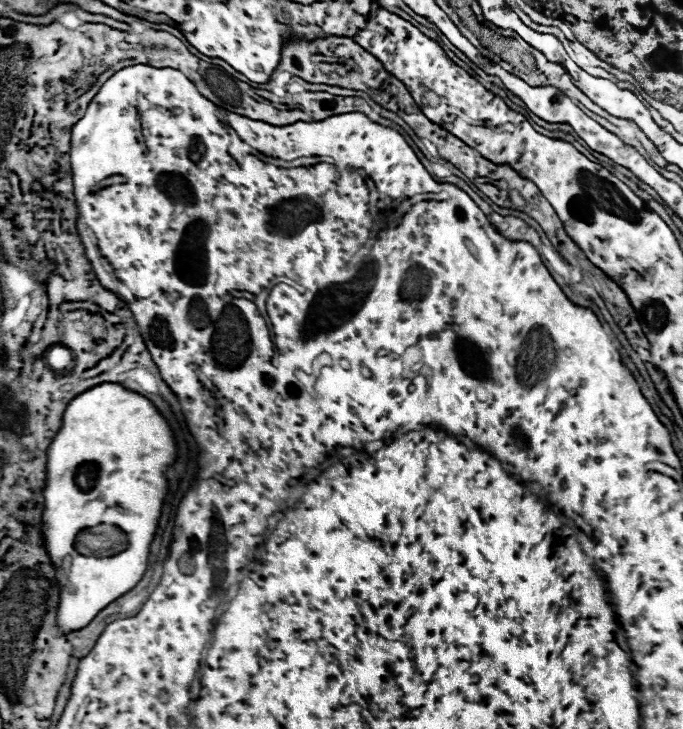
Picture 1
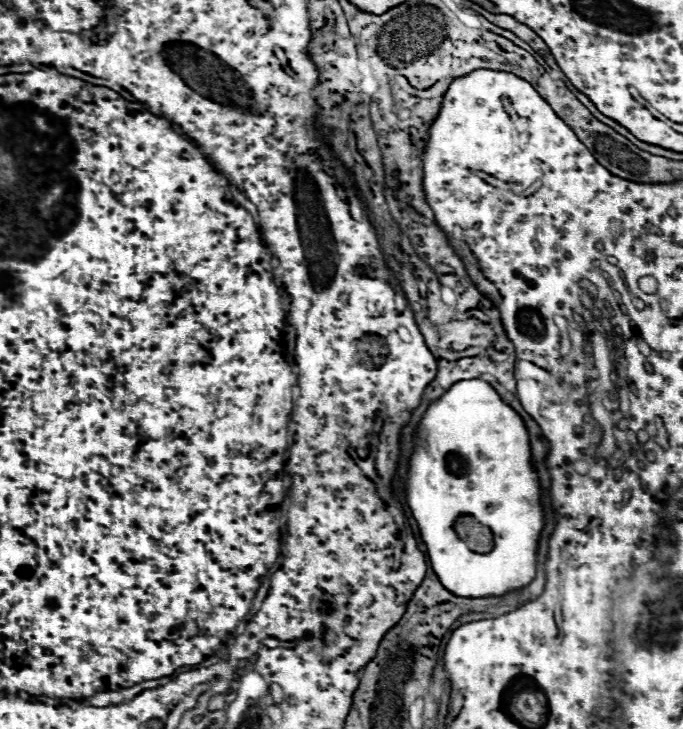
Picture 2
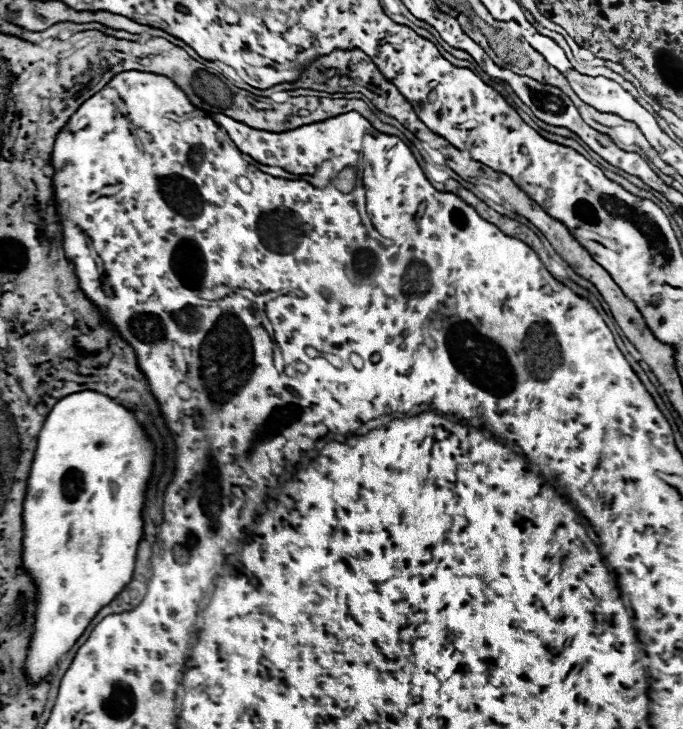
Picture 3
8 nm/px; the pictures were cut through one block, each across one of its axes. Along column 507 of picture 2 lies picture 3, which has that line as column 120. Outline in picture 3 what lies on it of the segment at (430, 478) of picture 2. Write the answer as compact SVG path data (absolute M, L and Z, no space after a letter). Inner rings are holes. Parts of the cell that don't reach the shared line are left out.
M84 390L70 394L62 398L48 414L36 448L36 458L32 462L32 474L28 476L28 498L24 500L24 566L36 574L36 586L40 590L40 610L36 610L36 638L32 638L32 654L28 654L28 676L38 682L44 674L52 672L56 668L56 662L74 646L74 642L82 636L90 620L98 614L100 608L110 604L132 580L134 566L136 566L136 552L138 544L144 534L144 520L142 520L142 506L146 500L146 488L152 478L154 470L154 442L148 438L146 430L138 422L136 414L122 404L118 404L114 398L106 394L98 394L94 390Z

